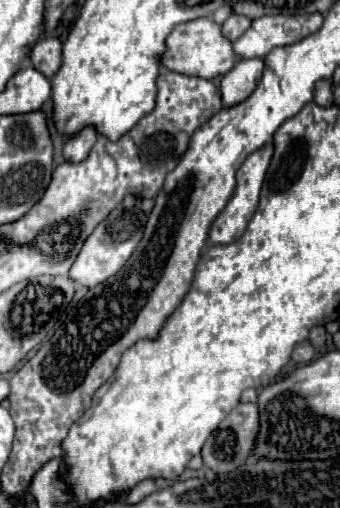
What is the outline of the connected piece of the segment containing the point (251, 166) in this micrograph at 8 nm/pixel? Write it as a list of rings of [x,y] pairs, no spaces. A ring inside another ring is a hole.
[[[266,144],[266,146],[262,146],[260,150],[252,152],[252,154],[244,160],[244,164],[240,166],[240,170],[238,170],[238,174],[236,174],[236,180],[238,180],[236,192],[234,192],[234,196],[230,198],[230,202],[226,204],[226,208],[220,212],[220,216],[214,220],[214,224],[212,224],[212,228],[210,228],[208,244],[230,244],[230,242],[238,240],[238,238],[244,234],[244,228],[248,226],[250,218],[254,216],[254,210],[258,208],[258,196],[260,196],[260,188],[262,188],[262,182],[264,182],[264,176],[266,176],[270,158],[272,158],[272,144]]]

